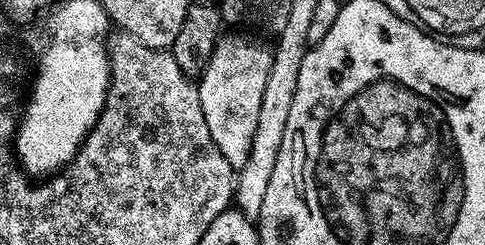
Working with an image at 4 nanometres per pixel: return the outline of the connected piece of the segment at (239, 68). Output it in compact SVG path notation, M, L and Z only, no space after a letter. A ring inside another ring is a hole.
M224 38L216 43L214 52L208 61L208 67L198 79L200 103L206 116L206 128L210 128L210 136L214 144L226 156L226 160L234 168L242 167L250 156L250 146L254 140L254 130L258 128L258 112L262 108L262 92L266 92L266 76L270 76L272 67L272 50L260 42L251 42L248 38Z

